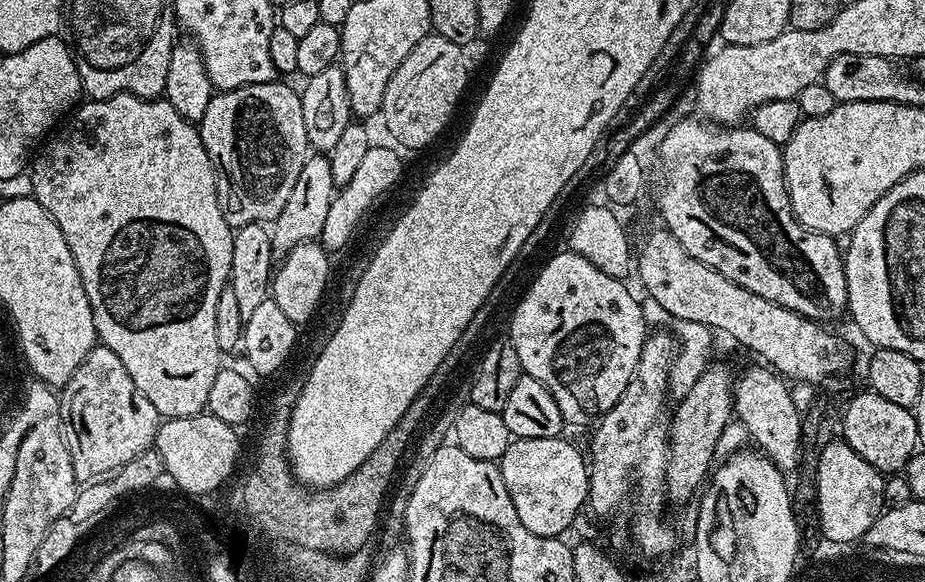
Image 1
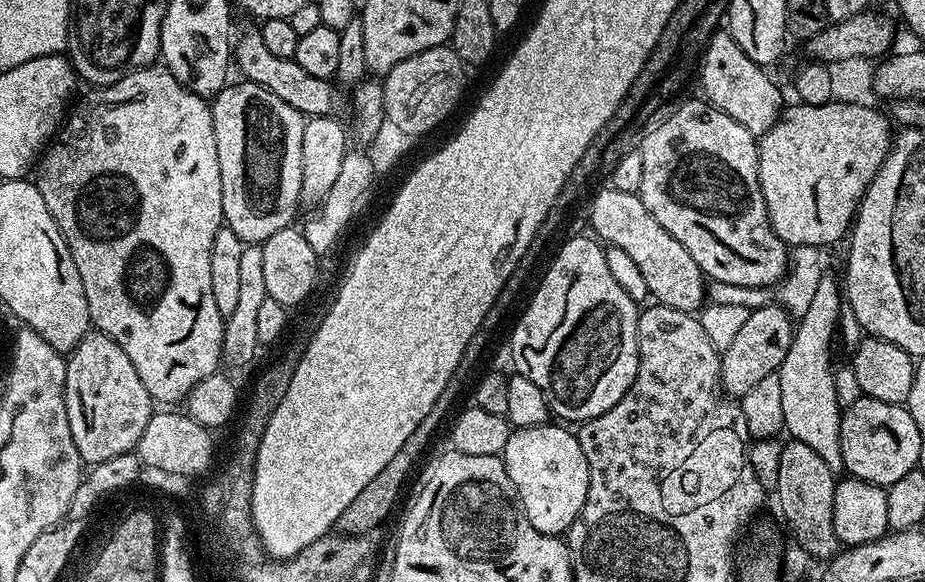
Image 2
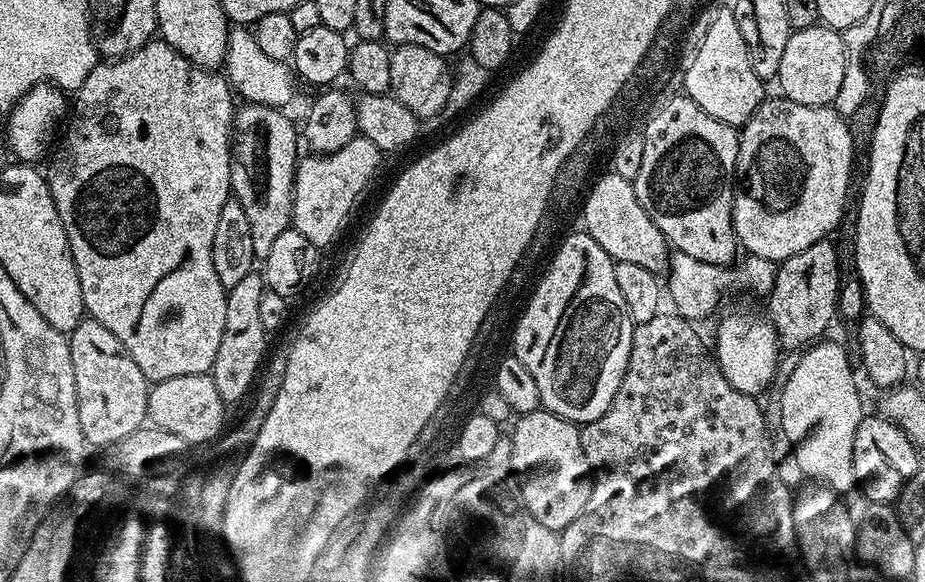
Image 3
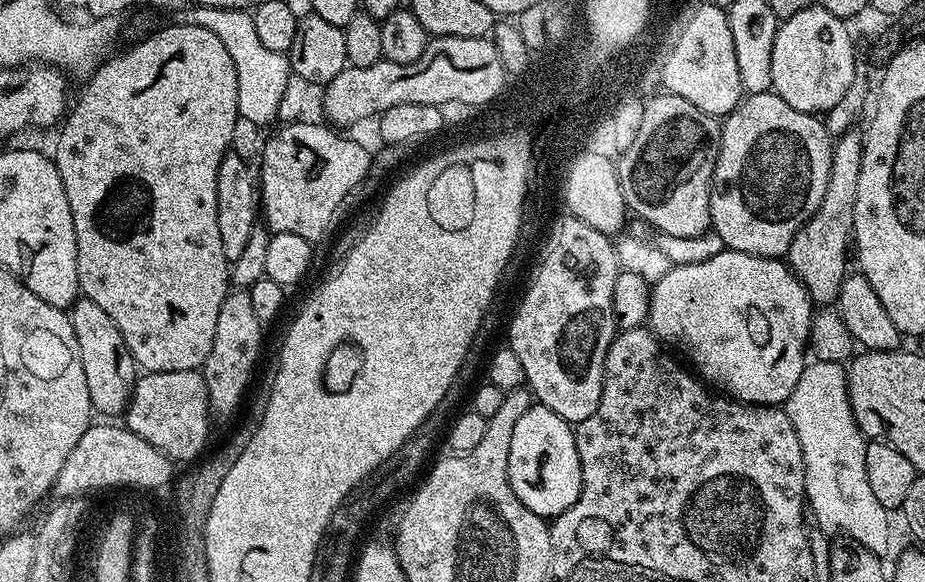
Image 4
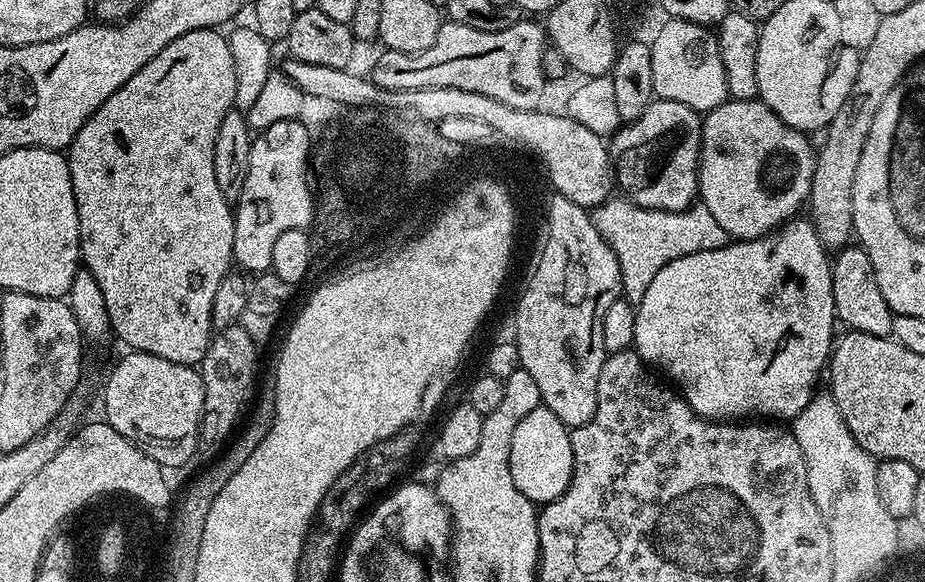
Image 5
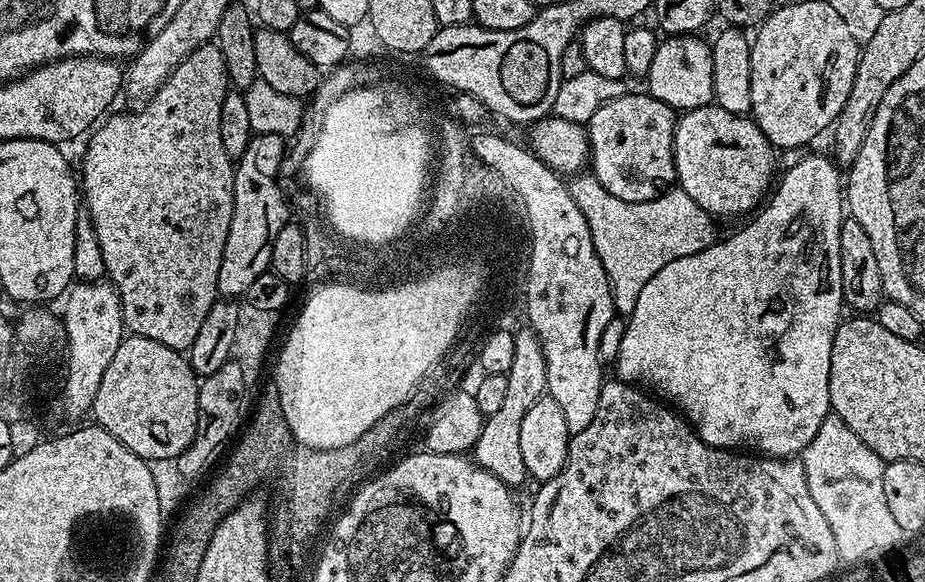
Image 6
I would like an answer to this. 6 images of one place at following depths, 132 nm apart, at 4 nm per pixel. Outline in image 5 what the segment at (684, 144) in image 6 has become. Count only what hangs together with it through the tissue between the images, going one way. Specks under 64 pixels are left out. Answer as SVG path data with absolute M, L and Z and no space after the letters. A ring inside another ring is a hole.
M729 98L723 104L718 105L714 111L703 117L700 129L700 190L698 196L706 206L706 210L710 210L710 214L714 214L718 226L722 226L722 230L728 232L729 237L736 240L753 240L759 236L765 236L767 232L775 232L780 225L788 223L799 213L796 211L800 207L802 209L805 207L808 195L812 192L812 179L814 178L817 153L814 144L811 144L808 140L811 139L805 133L783 124L778 118L778 114L774 114L774 110L767 108L759 98L754 100L733 100Z

